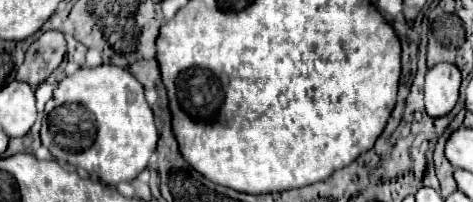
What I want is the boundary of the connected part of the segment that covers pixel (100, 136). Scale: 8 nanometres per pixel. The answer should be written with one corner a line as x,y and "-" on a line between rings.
116,65
82,67
60,81
44,109
42,145
56,161
98,173
108,185
132,181
146,169
158,143
152,109
144,99
142,83

